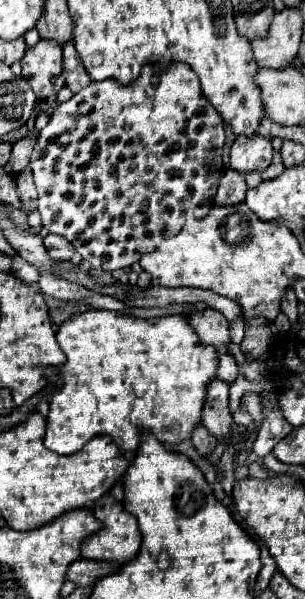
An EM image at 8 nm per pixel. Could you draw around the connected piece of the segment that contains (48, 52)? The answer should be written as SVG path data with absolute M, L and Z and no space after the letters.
M41 39L37 45L27 47L21 63L23 63L23 79L33 87L39 101L45 101L65 85L61 77L61 57L63 47L59 43L49 43Z

